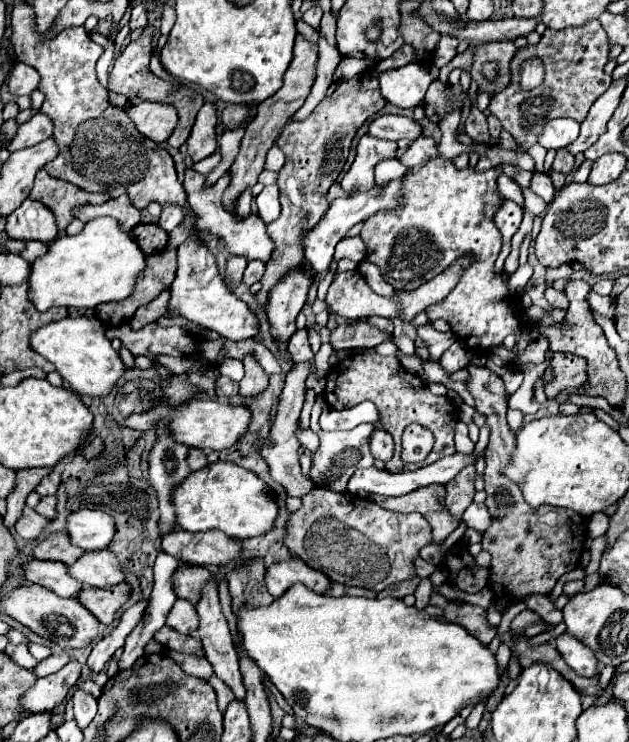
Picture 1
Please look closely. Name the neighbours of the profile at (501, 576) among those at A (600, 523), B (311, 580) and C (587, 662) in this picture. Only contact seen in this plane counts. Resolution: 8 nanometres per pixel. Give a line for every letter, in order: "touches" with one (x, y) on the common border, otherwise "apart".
A: touches (586, 527)
B: apart
C: apart

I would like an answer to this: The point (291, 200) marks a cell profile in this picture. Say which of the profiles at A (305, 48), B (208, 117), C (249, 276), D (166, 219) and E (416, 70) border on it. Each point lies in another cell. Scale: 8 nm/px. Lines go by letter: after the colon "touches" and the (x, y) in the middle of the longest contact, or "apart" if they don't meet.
A: touches (281, 132)
B: apart
C: touches (263, 272)
D: apart
E: touches (379, 87)

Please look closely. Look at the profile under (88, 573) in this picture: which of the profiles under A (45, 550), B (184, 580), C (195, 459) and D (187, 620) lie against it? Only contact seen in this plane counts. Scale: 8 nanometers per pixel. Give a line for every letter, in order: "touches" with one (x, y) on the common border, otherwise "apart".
A: touches (77, 559)
B: apart
C: apart
D: apart

